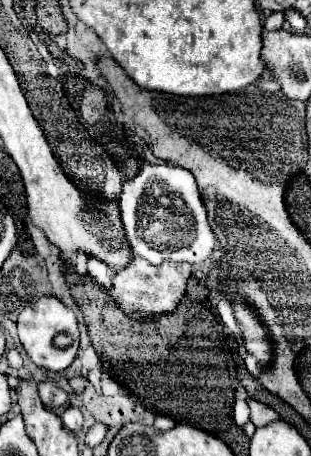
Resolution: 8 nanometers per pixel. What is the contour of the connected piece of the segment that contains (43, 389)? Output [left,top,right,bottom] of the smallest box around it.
[38,381,68,409]

